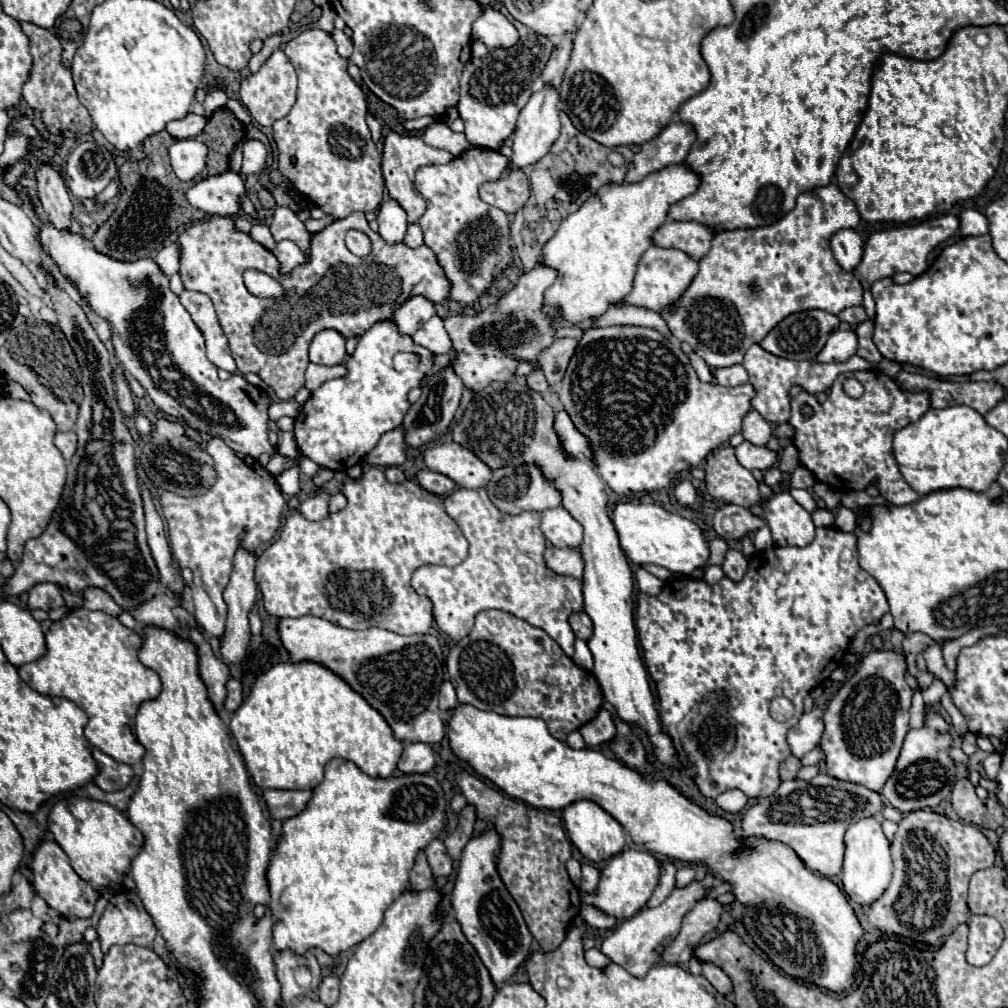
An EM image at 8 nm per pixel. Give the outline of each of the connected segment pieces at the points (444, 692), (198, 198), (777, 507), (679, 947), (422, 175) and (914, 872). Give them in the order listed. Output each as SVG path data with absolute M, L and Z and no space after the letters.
M444 681L442 689L440 689L440 703L438 703L438 707L440 707L440 711L450 711L456 705L458 705L456 691L454 691L454 687L452 687L450 681Z
M236 171L202 179L186 191L186 199L192 207L222 217L236 217L242 213L242 195L246 195L246 187Z
M788 491L776 493L763 503L764 519L776 545L806 547L814 539L812 515L798 505Z
M702 899L698 901L682 919L680 933L674 937L670 945L664 947L662 959L666 963L686 963L694 955L694 949L698 947L700 939L714 931L720 921L722 905L714 899Z
M470 147L444 165L426 165L416 171L416 189L426 199L426 213L420 217L424 243L434 249L446 277L454 283L450 299L474 305L502 269L512 261L510 223L504 211L480 199L480 185L504 175L508 159L486 147Z
M912 811L904 815L892 841L894 875L884 895L868 909L868 923L880 937L900 935L924 945L942 945L960 925L970 923L968 961L986 965L1002 945L1002 925L992 917L970 915L966 907L968 881L978 869L994 865L996 851L972 825L952 821L934 811Z

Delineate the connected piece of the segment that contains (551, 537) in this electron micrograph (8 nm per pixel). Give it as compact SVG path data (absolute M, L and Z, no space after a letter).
M562 505L540 513L540 529L554 547L578 547L582 543L582 525Z

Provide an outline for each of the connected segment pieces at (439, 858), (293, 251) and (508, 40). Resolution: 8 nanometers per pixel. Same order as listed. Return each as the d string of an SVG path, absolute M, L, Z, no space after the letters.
M434 839L426 847L426 859L428 859L428 865L436 879L444 879L450 875L452 863L450 863L450 857L446 855L446 845L440 839Z
M280 241L272 253L274 253L276 259L282 263L282 271L292 271L294 267L298 267L298 265L304 263L302 251L300 251L298 245L292 243L292 241Z
M484 5L482 15L472 25L472 39L480 39L486 47L512 47L518 43L518 31L500 11Z

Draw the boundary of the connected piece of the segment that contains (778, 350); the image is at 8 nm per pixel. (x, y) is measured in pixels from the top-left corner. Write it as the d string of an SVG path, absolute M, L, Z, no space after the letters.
M800 311L794 315L788 315L786 319L782 319L760 343L766 351L784 357L784 359L794 359L794 361L812 361L814 355L818 355L818 351L824 347L828 335L832 331L836 331L840 325L838 317L826 311Z

